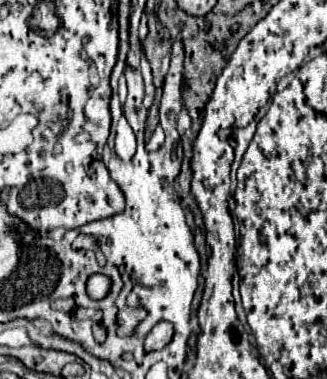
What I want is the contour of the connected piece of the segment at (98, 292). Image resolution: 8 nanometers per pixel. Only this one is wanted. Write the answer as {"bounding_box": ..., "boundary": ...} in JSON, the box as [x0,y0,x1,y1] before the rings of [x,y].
{"bounding_box":[88,275,110,299],"boundary":[[[92,275],[88,279],[88,295],[92,299],[102,299],[110,289],[110,279],[106,275]]]}

